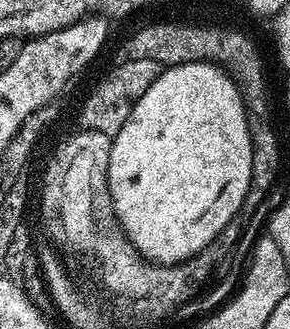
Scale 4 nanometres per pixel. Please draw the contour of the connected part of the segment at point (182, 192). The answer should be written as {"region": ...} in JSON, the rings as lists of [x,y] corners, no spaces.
{"region":[[[204,61],[197,63],[185,63],[184,65],[172,65],[164,68],[156,81],[137,99],[133,111],[129,111],[129,119],[111,138],[111,150],[109,151],[109,191],[113,199],[115,214],[119,220],[119,226],[123,228],[124,235],[131,241],[133,247],[148,261],[154,261],[157,265],[179,265],[195,257],[225,228],[230,221],[240,216],[239,208],[244,208],[247,192],[253,183],[253,151],[251,150],[250,135],[247,130],[247,108],[239,98],[239,88],[235,81],[223,72],[218,65],[210,65]]]}

